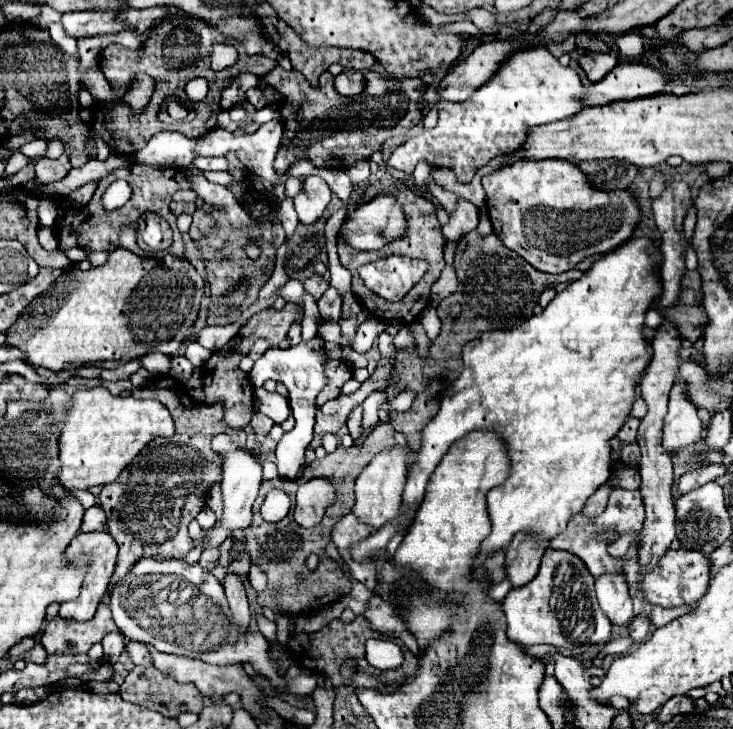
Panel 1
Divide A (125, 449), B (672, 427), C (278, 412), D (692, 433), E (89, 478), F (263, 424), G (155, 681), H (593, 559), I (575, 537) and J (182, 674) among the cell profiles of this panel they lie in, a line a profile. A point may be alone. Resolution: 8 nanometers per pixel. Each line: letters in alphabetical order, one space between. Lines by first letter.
A E
B D
C
F
G
H I
J

